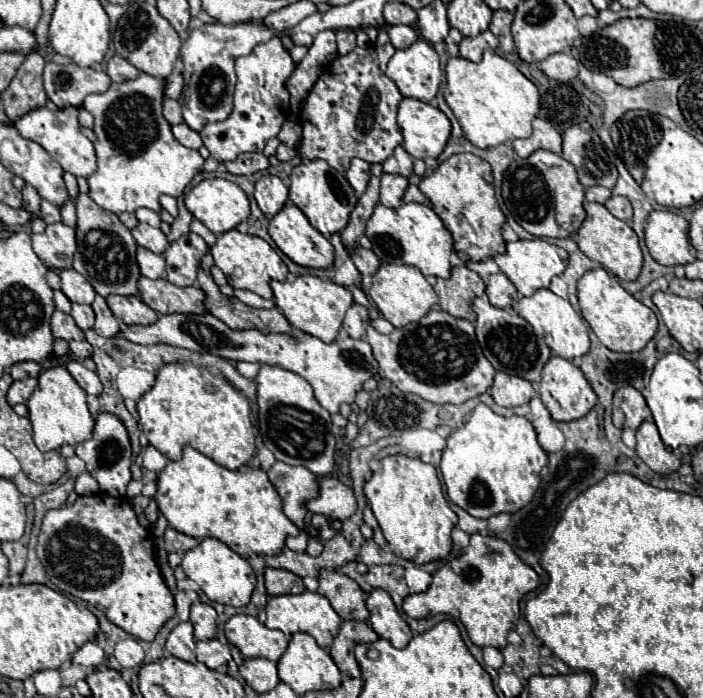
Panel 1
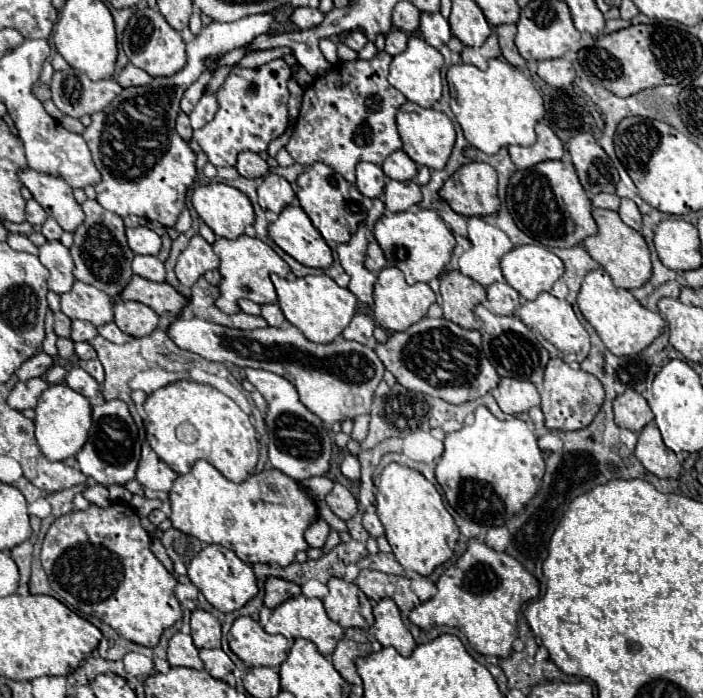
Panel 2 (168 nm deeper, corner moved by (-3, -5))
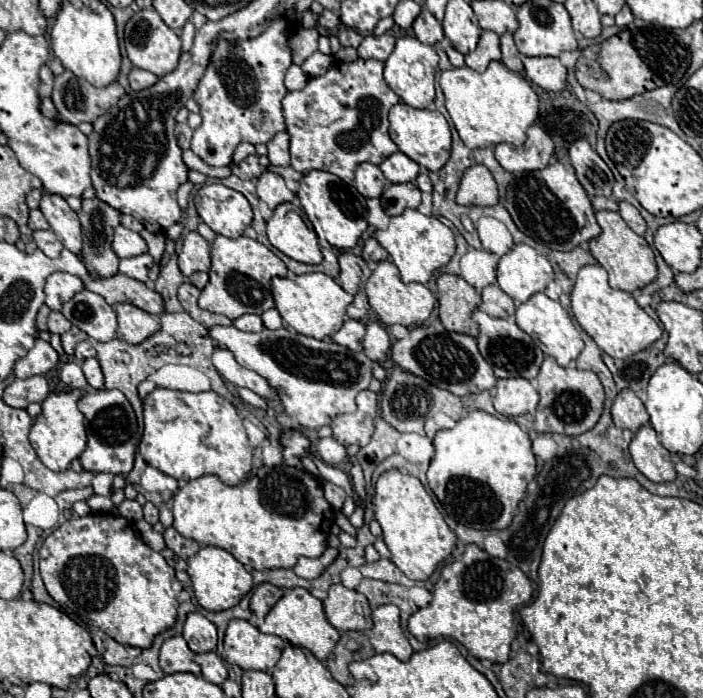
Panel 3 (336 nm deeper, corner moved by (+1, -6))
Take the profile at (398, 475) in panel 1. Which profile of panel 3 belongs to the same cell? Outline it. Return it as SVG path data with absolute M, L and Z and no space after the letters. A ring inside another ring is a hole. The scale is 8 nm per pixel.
M400 470L384 472L376 482L374 518L382 526L382 538L392 552L394 564L412 580L428 580L436 566L450 556L456 546L456 534L444 522L422 482Z

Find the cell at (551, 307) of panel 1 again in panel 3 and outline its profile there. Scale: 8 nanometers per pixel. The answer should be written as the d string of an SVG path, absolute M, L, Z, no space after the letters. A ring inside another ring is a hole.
M542 292L530 296L530 300L526 300L524 304L518 306L518 310L516 310L516 324L518 324L518 328L522 332L532 336L534 344L542 350L544 360L546 358L554 358L560 366L568 366L572 360L578 358L578 354L584 348L584 342L582 342L576 326L574 326L574 322L570 320L570 314L562 308L560 302L550 300Z

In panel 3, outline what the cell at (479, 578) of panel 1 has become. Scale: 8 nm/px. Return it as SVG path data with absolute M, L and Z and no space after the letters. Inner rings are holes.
M468 544L460 560L442 568L442 576L434 586L434 600L410 616L408 630L420 642L438 636L454 638L474 658L504 664L510 656L510 644L516 638L514 610L530 598L532 584L520 568L486 554L476 544Z

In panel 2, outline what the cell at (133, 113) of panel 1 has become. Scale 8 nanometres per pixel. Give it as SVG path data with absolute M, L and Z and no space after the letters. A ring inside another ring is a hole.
M250 15L250 17L234 21L234 23L210 23L208 27L204 27L200 31L200 37L196 35L196 39L186 45L188 61L182 71L178 71L176 75L170 75L170 77L156 77L146 87L122 89L122 93L106 109L92 115L92 125L86 127L82 137L86 139L86 143L92 151L94 163L96 163L98 171L102 173L102 181L96 185L96 201L104 209L108 209L120 217L138 215L138 217L144 217L150 221L158 221L164 227L176 225L176 219L186 205L186 191L188 191L188 187L192 187L192 183L196 181L196 175L198 175L196 165L194 165L196 153L188 147L188 143L174 129L174 121L180 111L180 99L182 99L186 87L192 81L196 81L202 75L202 71L206 69L202 63L204 57L218 57L236 47L246 45L254 35L266 33L272 21L274 21L274 15Z

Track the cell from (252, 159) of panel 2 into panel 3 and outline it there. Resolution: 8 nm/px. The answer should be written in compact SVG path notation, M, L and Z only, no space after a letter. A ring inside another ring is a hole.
M248 156L238 164L240 178L258 178L260 174L262 174L262 166L258 162L258 156Z

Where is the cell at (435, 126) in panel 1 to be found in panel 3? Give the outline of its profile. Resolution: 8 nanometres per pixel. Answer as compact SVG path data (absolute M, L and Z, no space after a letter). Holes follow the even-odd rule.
M398 102L390 108L390 138L392 142L398 146L400 152L404 152L408 158L412 158L414 162L418 162L420 166L426 166L428 170L440 170L448 156L450 156L450 144L452 144L452 138L450 138L450 126L446 122L446 118L434 110L416 110L416 108L410 108L408 104L404 102Z

